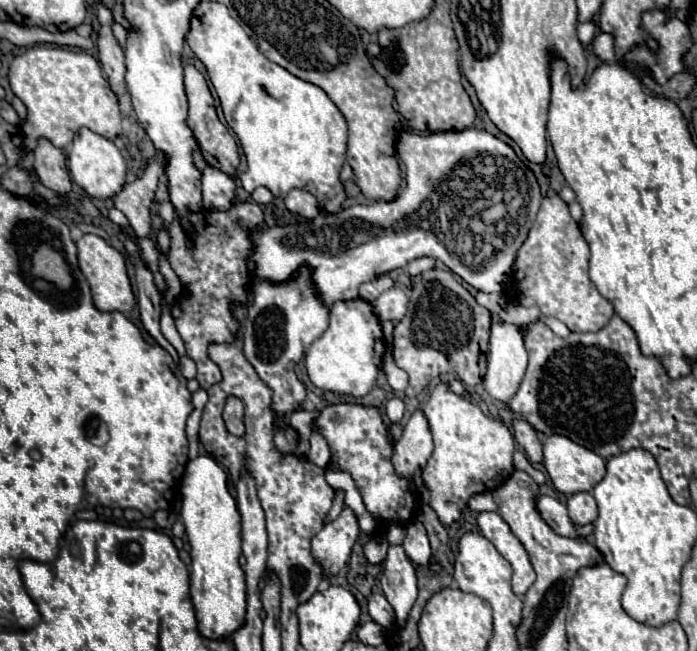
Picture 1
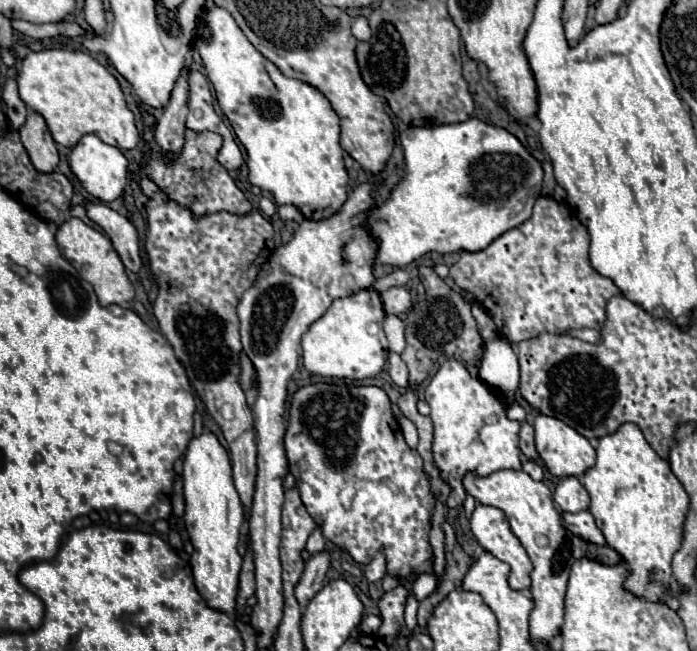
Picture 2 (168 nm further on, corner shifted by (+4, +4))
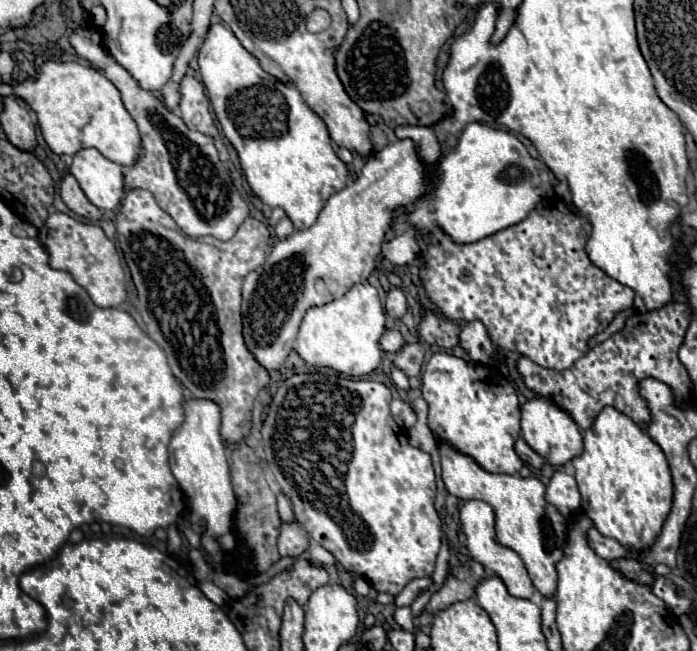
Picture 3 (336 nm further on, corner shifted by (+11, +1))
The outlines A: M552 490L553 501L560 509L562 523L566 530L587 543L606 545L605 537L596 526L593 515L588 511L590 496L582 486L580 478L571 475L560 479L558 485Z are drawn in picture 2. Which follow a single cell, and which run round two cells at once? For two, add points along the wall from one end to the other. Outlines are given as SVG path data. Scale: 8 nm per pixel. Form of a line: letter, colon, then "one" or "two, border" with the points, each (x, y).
A: two, border (587, 510), (573, 512), (560, 511)

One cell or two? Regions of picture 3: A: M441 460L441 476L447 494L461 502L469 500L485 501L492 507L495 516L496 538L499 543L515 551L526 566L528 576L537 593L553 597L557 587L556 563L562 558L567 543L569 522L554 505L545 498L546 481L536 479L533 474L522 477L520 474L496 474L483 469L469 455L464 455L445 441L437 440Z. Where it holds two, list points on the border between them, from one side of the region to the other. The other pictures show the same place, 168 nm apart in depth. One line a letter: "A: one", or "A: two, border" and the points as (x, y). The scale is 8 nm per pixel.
A: one

